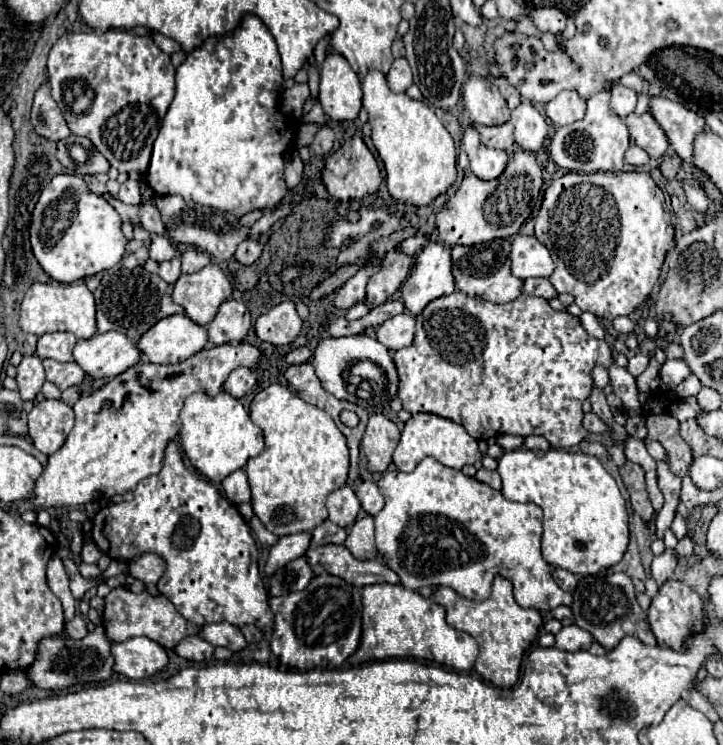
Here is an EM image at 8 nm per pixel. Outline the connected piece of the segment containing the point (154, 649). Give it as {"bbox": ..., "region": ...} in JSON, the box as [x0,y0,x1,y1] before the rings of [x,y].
{"bbox":[113,637,169,679],"region":[[[133,637],[123,643],[115,643],[113,655],[115,671],[129,679],[149,679],[169,663],[165,649],[147,637]]]}

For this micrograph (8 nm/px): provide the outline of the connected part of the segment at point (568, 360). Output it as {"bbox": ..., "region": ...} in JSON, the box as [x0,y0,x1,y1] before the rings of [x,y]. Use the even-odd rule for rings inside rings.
{"bbox":[395,293,642,449],"region":[[[451,293],[451,295],[445,295],[445,297],[439,297],[435,301],[431,301],[431,305],[427,305],[423,309],[423,313],[417,315],[417,333],[415,333],[415,341],[413,341],[413,347],[405,347],[401,351],[395,353],[395,365],[397,365],[397,371],[399,371],[399,399],[403,403],[403,409],[407,409],[409,413],[435,413],[435,415],[441,415],[441,417],[449,417],[457,423],[461,423],[467,433],[475,439],[489,439],[489,437],[499,437],[503,433],[513,433],[513,435],[521,435],[521,437],[527,437],[527,435],[543,435],[553,447],[561,449],[569,449],[573,445],[579,445],[589,433],[583,429],[581,425],[581,419],[583,419],[583,411],[581,411],[581,403],[591,395],[591,389],[593,389],[593,379],[591,379],[591,371],[595,365],[599,365],[599,359],[605,359],[605,369],[610,376],[610,383],[613,389],[620,397],[623,403],[624,416],[631,417],[631,415],[637,415],[642,413],[639,399],[637,399],[636,378],[629,375],[629,371],[625,367],[619,367],[613,359],[613,353],[611,353],[611,347],[601,341],[601,339],[595,339],[595,337],[589,337],[587,331],[581,327],[579,323],[579,317],[573,317],[571,313],[567,311],[555,311],[549,307],[549,303],[543,299],[543,297],[533,297],[533,295],[519,295],[515,301],[511,303],[505,303],[505,305],[495,305],[495,303],[487,303],[483,299],[471,299],[463,293]]]}

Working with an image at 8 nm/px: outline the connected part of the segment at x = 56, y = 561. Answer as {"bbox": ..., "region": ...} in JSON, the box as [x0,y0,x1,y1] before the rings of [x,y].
{"bbox":[47,555,73,623],"region":[[[55,555],[49,561],[49,569],[47,569],[47,581],[51,591],[61,599],[63,609],[65,609],[65,623],[71,621],[71,613],[73,613],[73,595],[69,589],[69,577],[63,569],[63,561],[59,559],[59,555]]]}

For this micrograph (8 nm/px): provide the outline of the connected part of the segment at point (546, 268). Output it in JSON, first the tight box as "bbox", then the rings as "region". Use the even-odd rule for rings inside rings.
{"bbox":[511,235,555,279],"region":[[[515,235],[511,241],[511,273],[519,279],[549,277],[555,269],[551,253],[535,235]]]}

